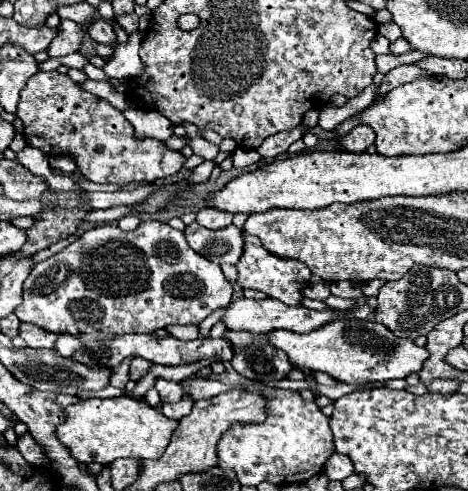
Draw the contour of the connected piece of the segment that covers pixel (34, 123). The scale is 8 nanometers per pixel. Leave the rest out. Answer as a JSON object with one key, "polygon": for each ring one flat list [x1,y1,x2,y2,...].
{"polygon":[[58,71,38,73,32,75,32,79,26,83,26,87,20,91,20,103,16,117,24,123,24,139,30,147,38,147,46,155,66,155,74,159,78,171,94,183,130,183,130,181,158,181,160,177,168,177,178,173,186,157,182,151,170,149,164,141,144,137,138,139,134,135,132,123,108,101,84,91,78,83,74,83,68,75,62,75]]}

